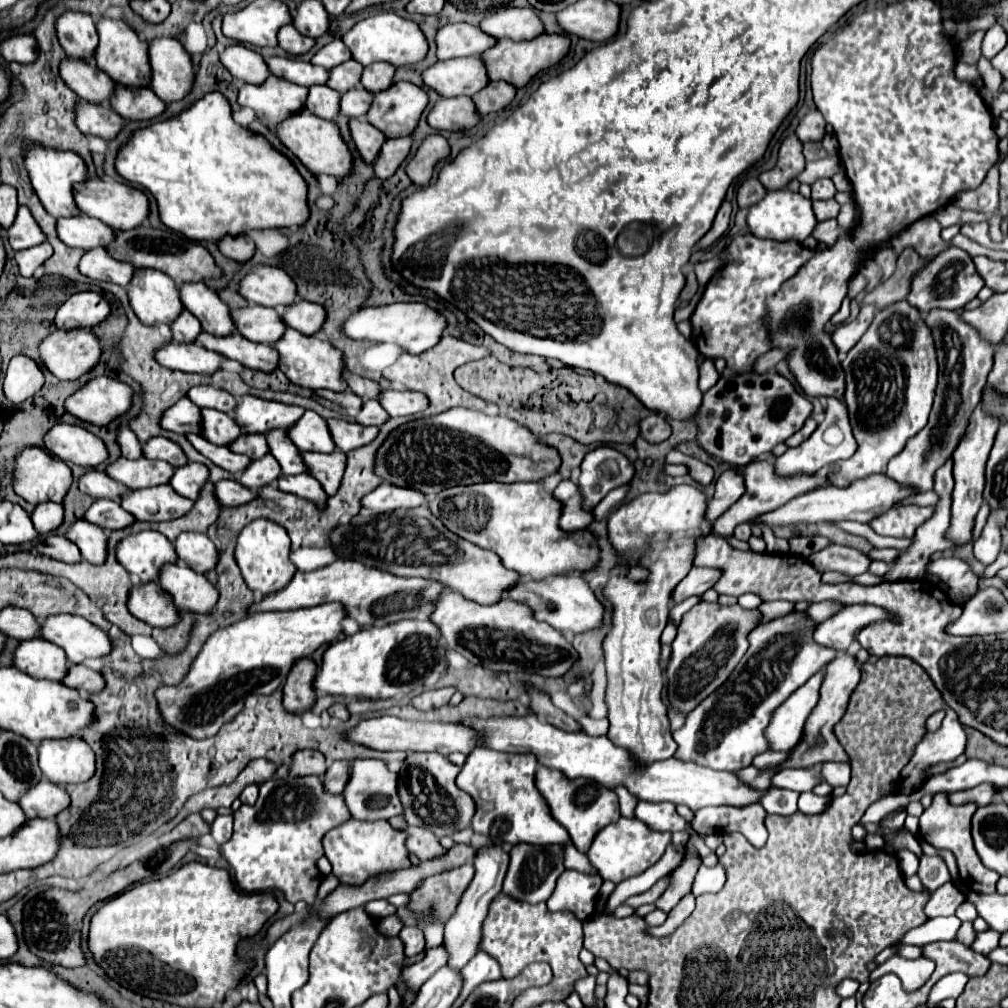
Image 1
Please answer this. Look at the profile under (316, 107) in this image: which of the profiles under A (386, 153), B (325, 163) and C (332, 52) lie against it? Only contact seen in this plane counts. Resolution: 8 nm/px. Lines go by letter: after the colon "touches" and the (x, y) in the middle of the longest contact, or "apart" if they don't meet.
A: apart
B: touches (317, 115)
C: apart

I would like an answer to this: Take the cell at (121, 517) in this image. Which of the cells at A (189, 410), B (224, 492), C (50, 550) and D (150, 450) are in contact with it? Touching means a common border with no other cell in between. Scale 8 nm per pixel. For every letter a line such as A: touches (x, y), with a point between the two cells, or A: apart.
A: apart
B: apart
C: apart
D: apart

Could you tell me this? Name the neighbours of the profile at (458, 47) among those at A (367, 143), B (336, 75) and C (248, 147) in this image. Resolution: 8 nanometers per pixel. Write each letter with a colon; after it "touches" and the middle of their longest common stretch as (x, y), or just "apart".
A: apart
B: apart
C: apart

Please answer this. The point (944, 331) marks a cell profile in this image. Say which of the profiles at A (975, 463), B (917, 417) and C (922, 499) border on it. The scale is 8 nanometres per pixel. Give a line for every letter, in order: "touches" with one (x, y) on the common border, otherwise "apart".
A: touches (964, 432)
B: touches (934, 391)
C: touches (921, 492)

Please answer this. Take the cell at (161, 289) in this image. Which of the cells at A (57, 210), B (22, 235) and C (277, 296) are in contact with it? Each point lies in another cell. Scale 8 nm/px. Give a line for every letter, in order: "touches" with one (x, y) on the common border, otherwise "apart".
A: apart
B: apart
C: apart

